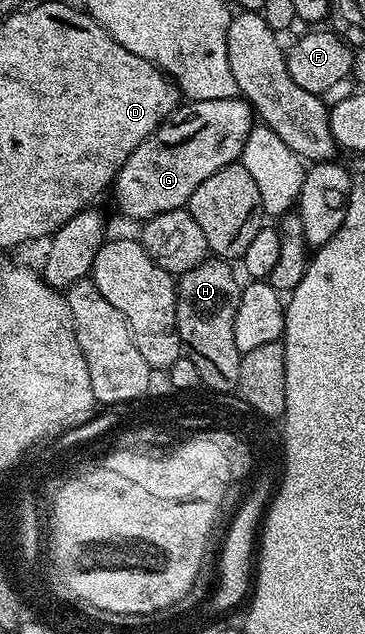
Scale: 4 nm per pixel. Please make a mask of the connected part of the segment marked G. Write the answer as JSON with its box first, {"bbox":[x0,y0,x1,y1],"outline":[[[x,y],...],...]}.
{"bbox":[114,97,254,221],"outline":[[[243,97],[210,101],[193,99],[185,102],[164,119],[162,125],[158,125],[158,129],[154,129],[154,133],[146,137],[146,141],[142,141],[142,145],[138,145],[138,149],[134,149],[134,153],[130,153],[130,157],[122,165],[114,184],[117,209],[128,219],[147,221],[167,211],[187,208],[194,189],[198,189],[198,185],[202,185],[206,177],[214,177],[218,169],[239,160],[253,126],[254,112]]]}

